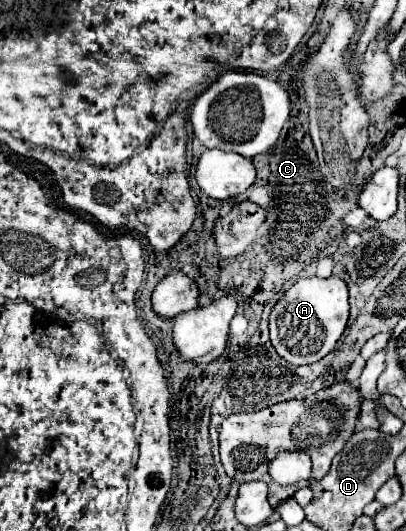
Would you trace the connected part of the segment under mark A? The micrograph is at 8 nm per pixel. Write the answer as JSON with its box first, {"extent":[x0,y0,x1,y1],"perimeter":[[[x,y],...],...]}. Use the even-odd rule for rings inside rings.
{"extent":[270,275,348,365],"perimeter":[[[332,275],[328,279],[298,279],[274,305],[270,313],[270,341],[276,353],[294,365],[324,359],[338,343],[348,321],[348,287]]]}

